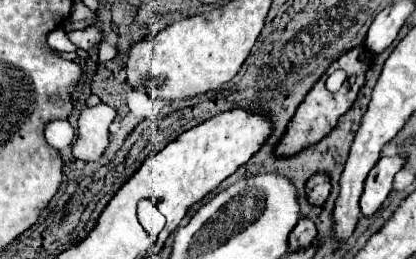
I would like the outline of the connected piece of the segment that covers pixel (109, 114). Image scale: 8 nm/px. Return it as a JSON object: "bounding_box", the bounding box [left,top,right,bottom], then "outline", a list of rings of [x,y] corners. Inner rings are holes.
{"bounding_box":[73,103,115,161],"outline":[[[99,103],[85,107],[79,115],[77,139],[73,143],[73,157],[83,161],[97,161],[109,145],[109,125],[115,119],[115,109]]]}

